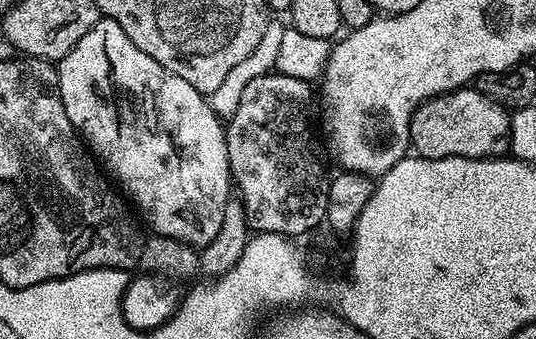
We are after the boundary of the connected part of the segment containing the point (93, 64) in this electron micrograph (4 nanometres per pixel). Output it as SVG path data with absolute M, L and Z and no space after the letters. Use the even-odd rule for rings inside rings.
M103 17L59 60L58 74L66 117L70 117L87 150L101 164L108 163L120 182L119 190L134 207L136 202L135 210L144 214L151 230L197 249L212 243L218 237L230 198L230 172L226 127L212 111L211 102L190 81L182 81L158 65L154 57L142 53L118 21Z

